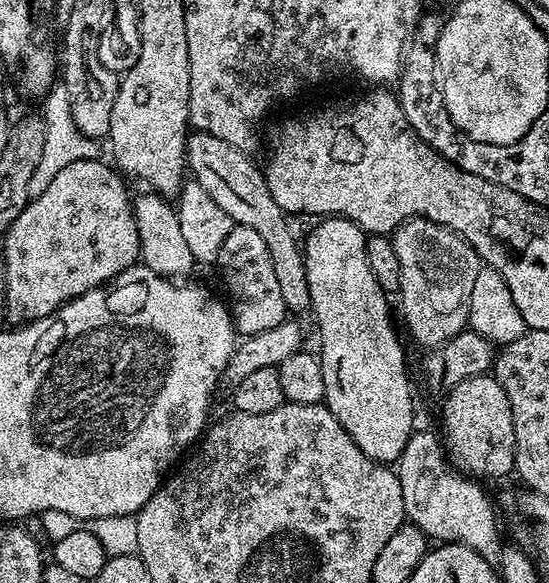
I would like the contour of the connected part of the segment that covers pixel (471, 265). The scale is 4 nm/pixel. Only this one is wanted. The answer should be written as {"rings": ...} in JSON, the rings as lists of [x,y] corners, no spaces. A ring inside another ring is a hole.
{"rings":[[[415,218],[405,223],[400,223],[396,231],[392,232],[391,242],[395,249],[395,257],[399,257],[401,270],[401,315],[413,334],[417,343],[422,343],[425,349],[440,347],[448,339],[453,339],[459,332],[466,330],[469,322],[469,302],[472,290],[475,289],[475,279],[479,277],[483,268],[481,259],[475,249],[466,240],[461,238],[456,231],[436,223],[430,219]]]}

